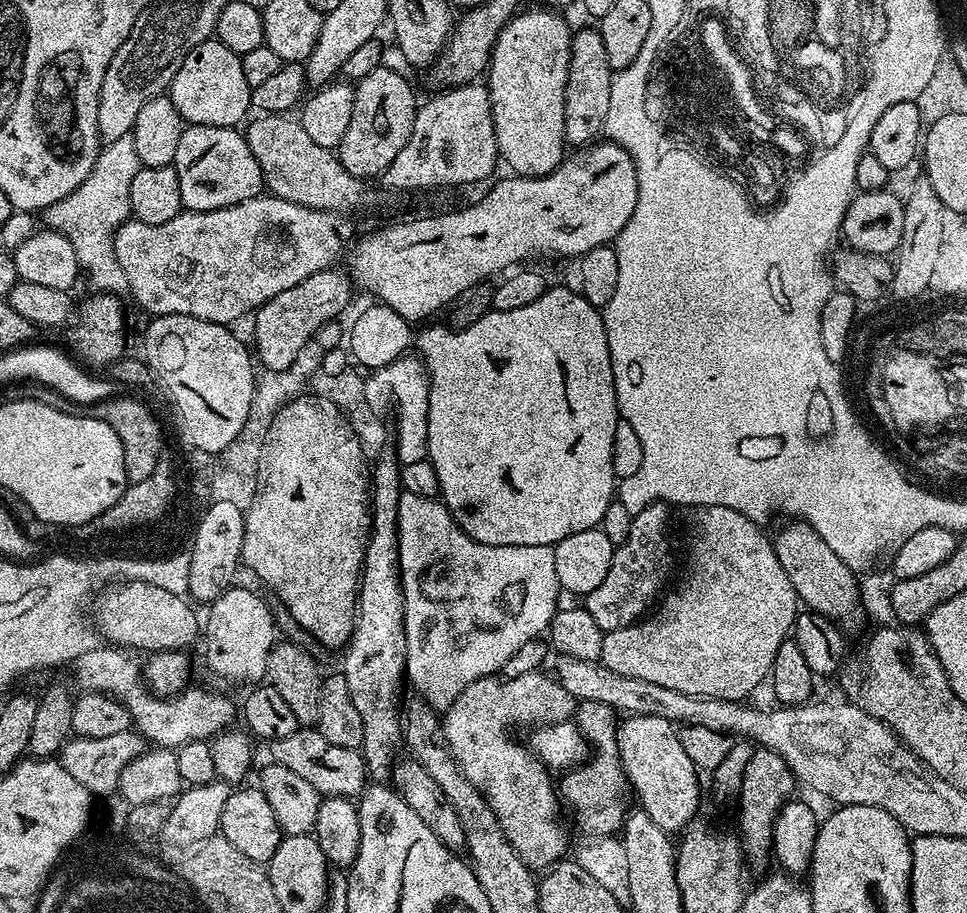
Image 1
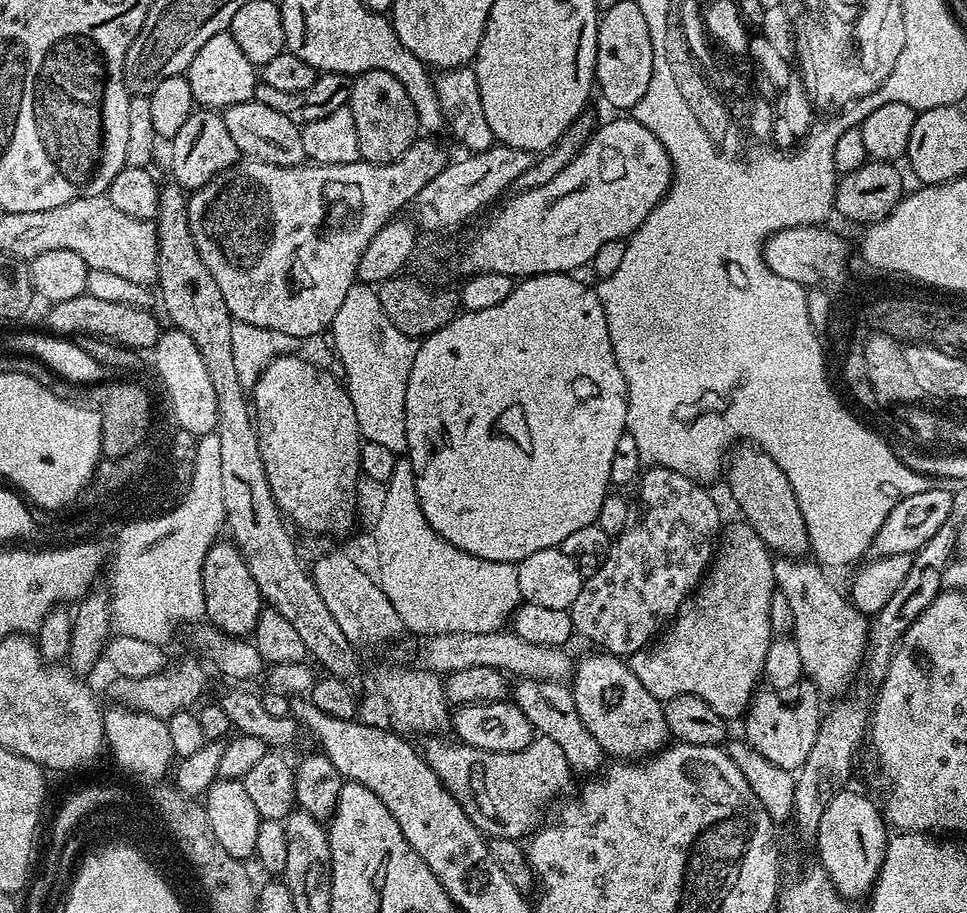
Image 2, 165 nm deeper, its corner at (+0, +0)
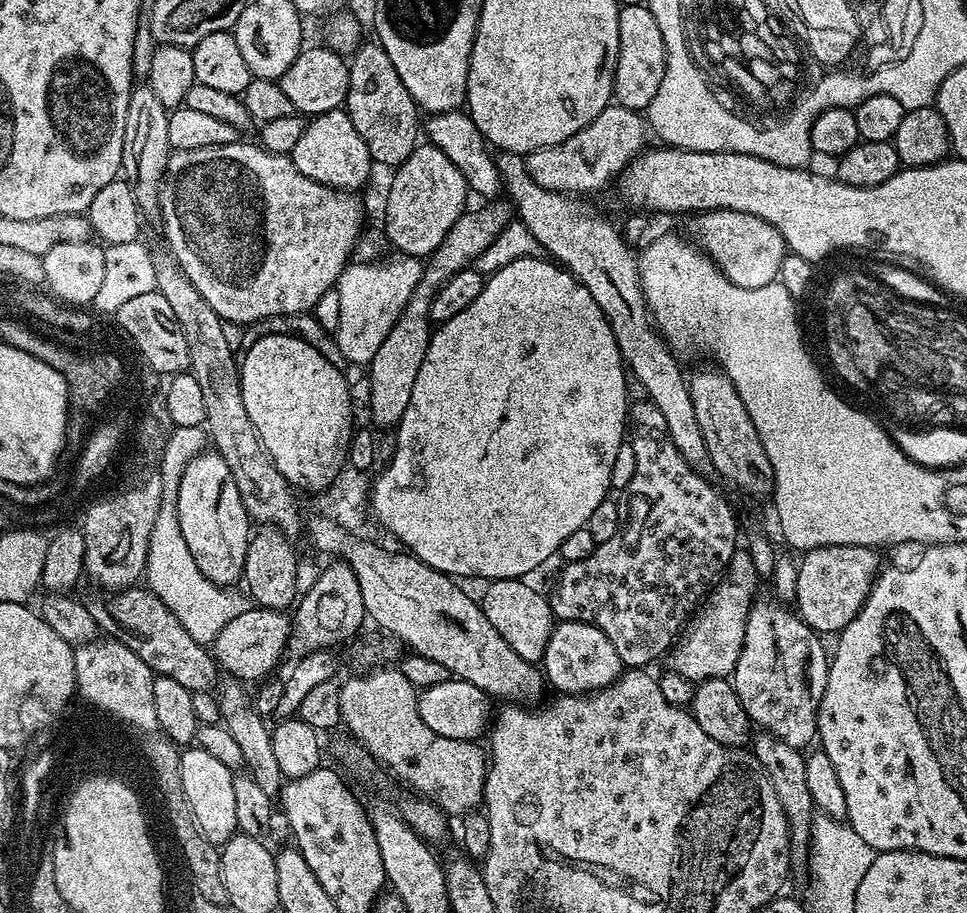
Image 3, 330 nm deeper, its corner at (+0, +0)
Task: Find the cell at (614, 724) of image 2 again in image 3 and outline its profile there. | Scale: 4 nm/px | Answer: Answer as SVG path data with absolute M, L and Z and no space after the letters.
M562 620L553 627L550 642L546 642L542 671L545 681L551 687L553 684L557 693L579 696L610 687L622 675L622 665L618 650L614 650L610 638L598 626L581 620Z

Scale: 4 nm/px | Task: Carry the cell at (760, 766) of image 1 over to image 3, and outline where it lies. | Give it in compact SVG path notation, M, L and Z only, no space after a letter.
M772 594L763 596L752 602L752 609L746 618L746 638L742 642L742 654L738 654L738 662L730 679L738 694L738 702L742 702L742 710L746 710L748 719L757 729L782 738L786 746L804 750L809 747L807 744L811 740L813 743L817 739L816 712L826 690L830 652L827 647L824 649L824 644L820 641L823 640L821 633L804 623L787 603L781 603Z

